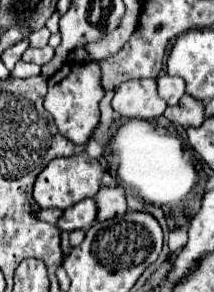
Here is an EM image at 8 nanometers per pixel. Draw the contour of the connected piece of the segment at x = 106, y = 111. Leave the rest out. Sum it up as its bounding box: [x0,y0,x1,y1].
[91,91,113,141]

